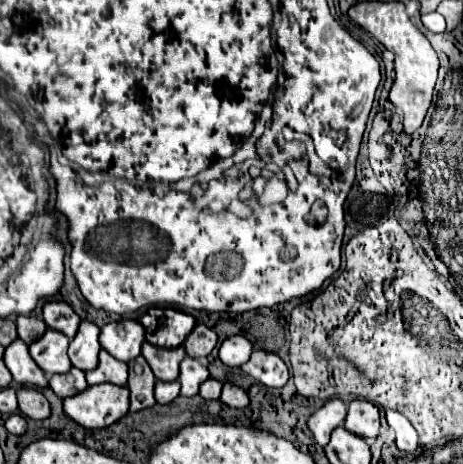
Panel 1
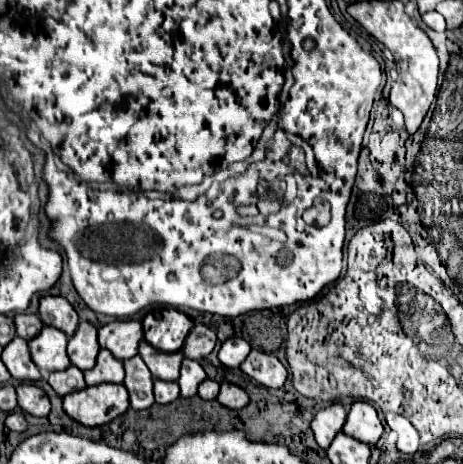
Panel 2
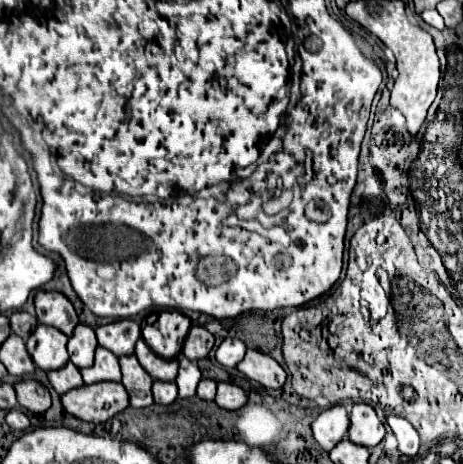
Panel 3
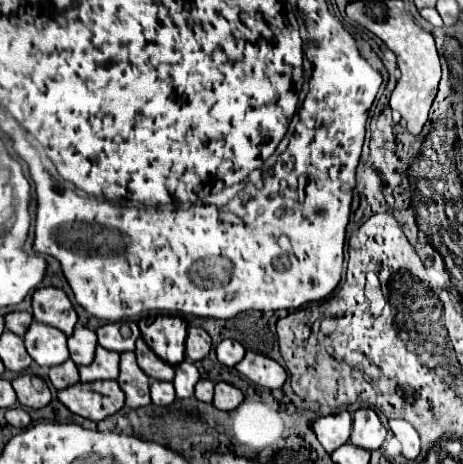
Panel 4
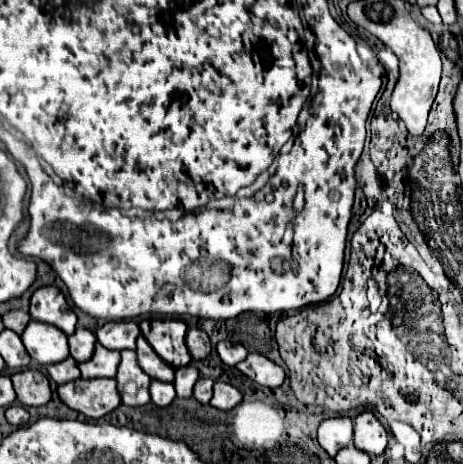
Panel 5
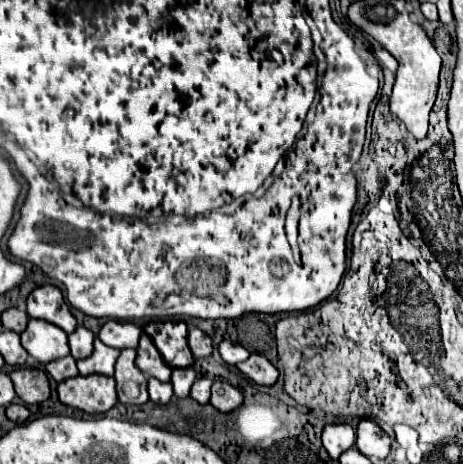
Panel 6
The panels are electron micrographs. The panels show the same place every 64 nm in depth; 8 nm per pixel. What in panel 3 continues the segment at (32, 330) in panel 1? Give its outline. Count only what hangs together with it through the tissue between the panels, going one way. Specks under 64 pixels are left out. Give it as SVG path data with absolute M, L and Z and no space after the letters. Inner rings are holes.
M14 312L10 316L10 328L12 328L12 332L18 334L20 338L24 338L24 340L30 336L30 332L36 328L36 324L38 324L36 316L32 316L28 312Z

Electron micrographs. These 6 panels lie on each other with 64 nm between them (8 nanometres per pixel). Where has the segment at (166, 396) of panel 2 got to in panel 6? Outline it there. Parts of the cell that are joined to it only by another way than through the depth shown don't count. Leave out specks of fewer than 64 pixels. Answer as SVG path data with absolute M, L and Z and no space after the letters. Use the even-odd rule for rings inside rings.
M148 378L148 394L150 400L156 404L166 404L172 398L172 384L170 382L160 382L156 378Z

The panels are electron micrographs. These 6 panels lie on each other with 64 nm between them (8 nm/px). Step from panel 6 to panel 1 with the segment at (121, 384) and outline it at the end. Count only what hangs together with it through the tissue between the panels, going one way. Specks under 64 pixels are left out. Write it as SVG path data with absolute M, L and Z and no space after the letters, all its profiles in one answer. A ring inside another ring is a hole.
M142 356L128 362L128 390L130 390L130 412L138 412L156 404L154 384L156 378Z

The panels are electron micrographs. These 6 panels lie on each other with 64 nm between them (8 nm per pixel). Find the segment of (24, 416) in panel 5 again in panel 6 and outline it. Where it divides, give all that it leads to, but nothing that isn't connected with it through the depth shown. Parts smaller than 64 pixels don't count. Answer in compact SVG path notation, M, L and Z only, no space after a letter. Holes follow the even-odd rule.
M10 404L10 406L6 406L6 416L12 420L12 422L16 422L16 424L24 424L26 420L28 420L28 416L30 416L30 412L28 412L28 408L24 406L24 404Z

